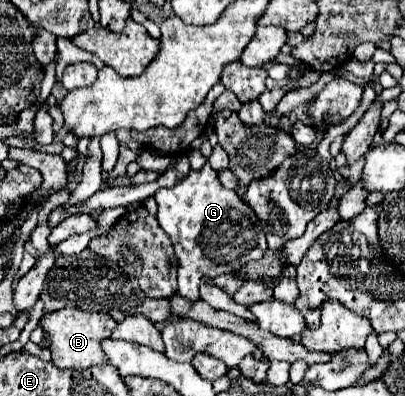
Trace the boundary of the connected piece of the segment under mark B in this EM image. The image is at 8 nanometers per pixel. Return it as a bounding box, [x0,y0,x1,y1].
[39,309,115,371]

